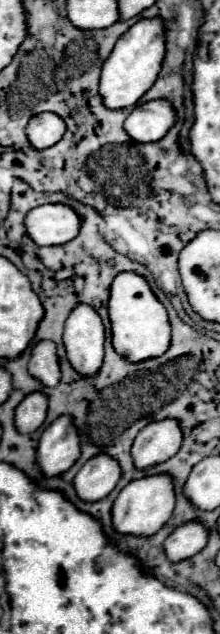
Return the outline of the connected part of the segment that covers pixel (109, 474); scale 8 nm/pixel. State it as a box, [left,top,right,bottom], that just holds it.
[73,455,121,503]

